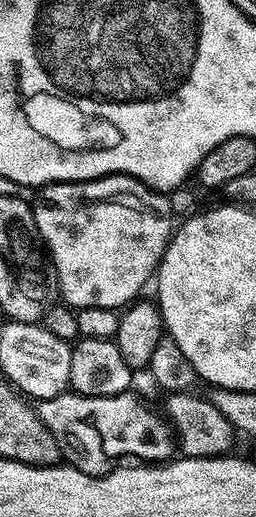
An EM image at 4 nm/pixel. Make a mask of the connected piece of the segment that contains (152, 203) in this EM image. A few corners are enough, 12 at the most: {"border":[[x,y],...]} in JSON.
{"border":[[131,175],[48,183],[31,208],[60,299],[129,306],[174,234]]}

